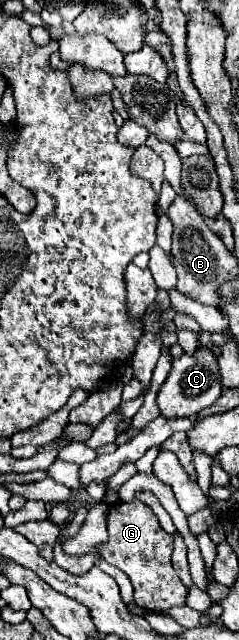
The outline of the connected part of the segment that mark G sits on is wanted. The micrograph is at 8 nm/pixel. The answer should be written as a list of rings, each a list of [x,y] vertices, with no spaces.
[[[141,500],[113,504],[107,514],[107,532],[109,540],[101,546],[101,558],[129,576],[135,588],[135,604],[139,608],[145,608],[149,612],[163,612],[171,606],[185,604],[189,588],[179,580],[177,572],[171,566],[173,538],[163,532],[149,506],[145,506]]]

